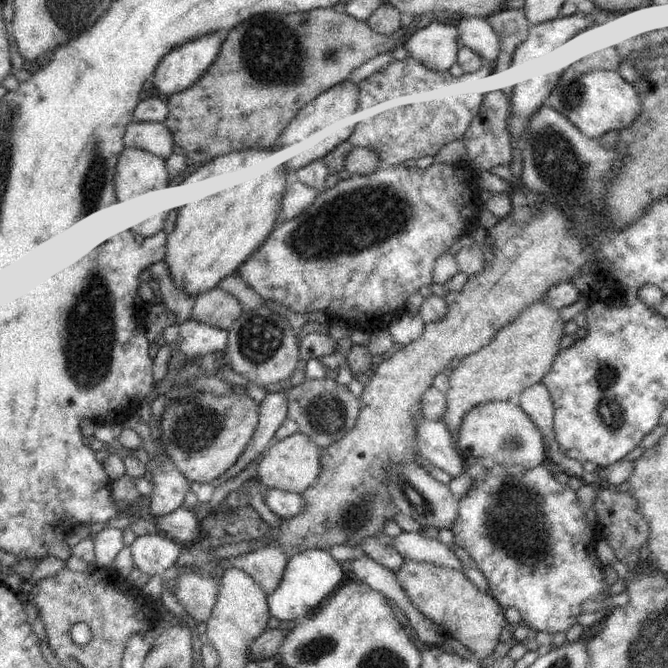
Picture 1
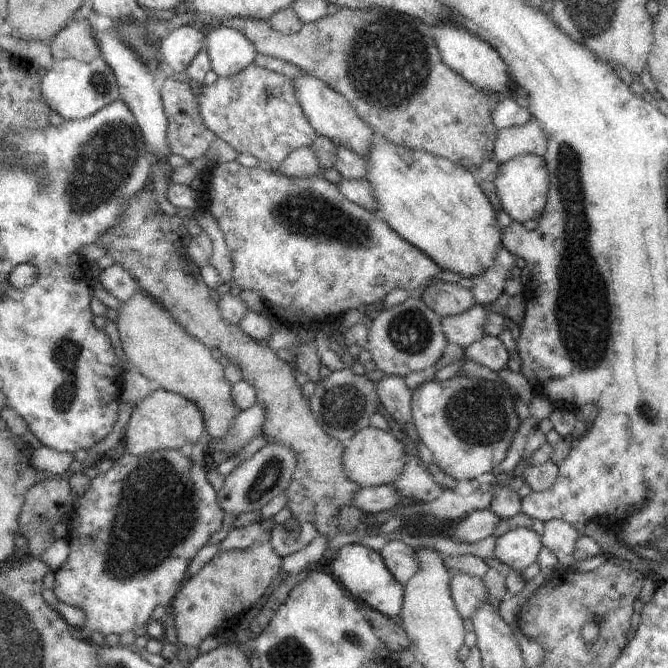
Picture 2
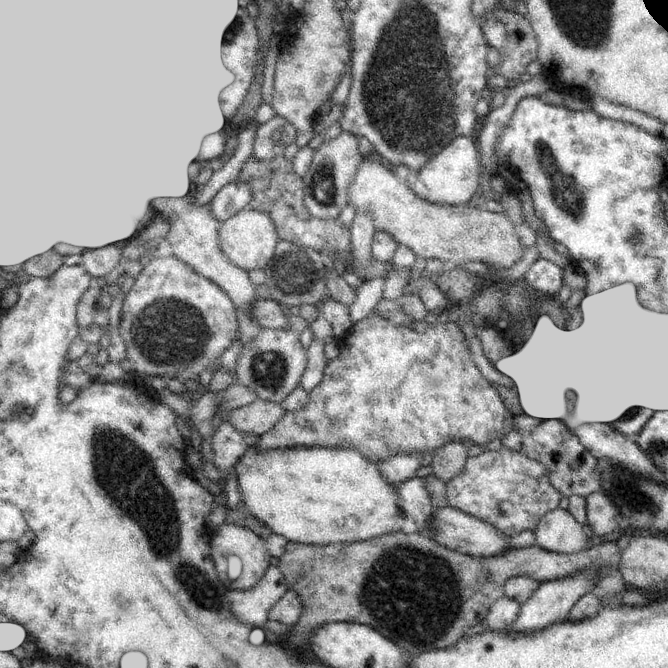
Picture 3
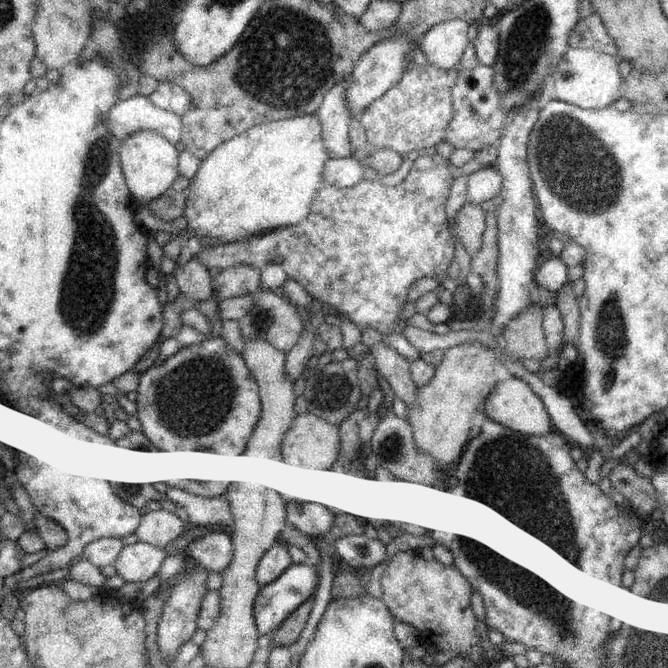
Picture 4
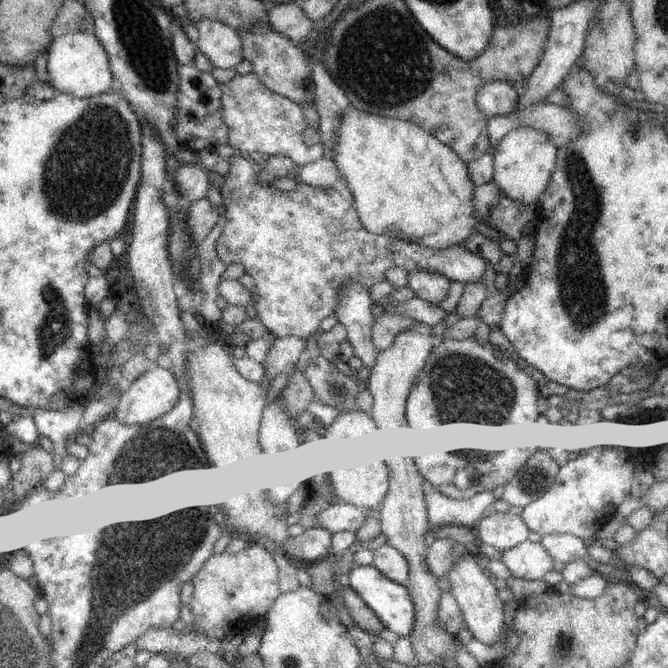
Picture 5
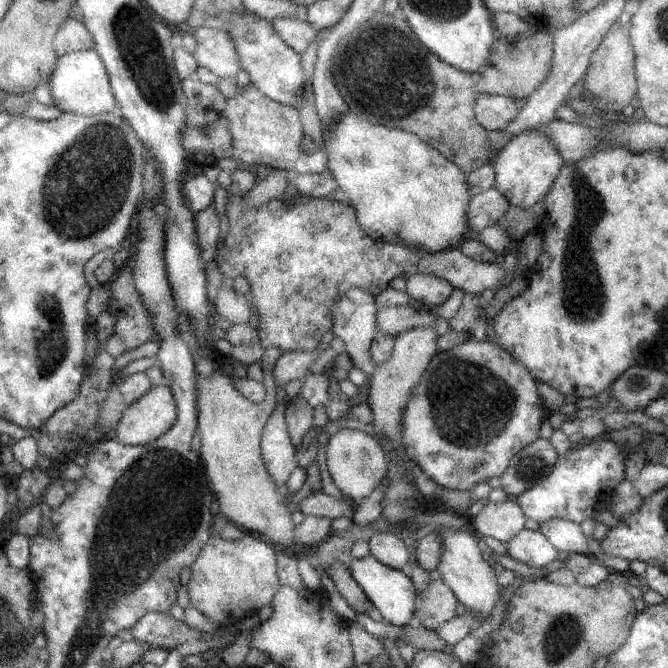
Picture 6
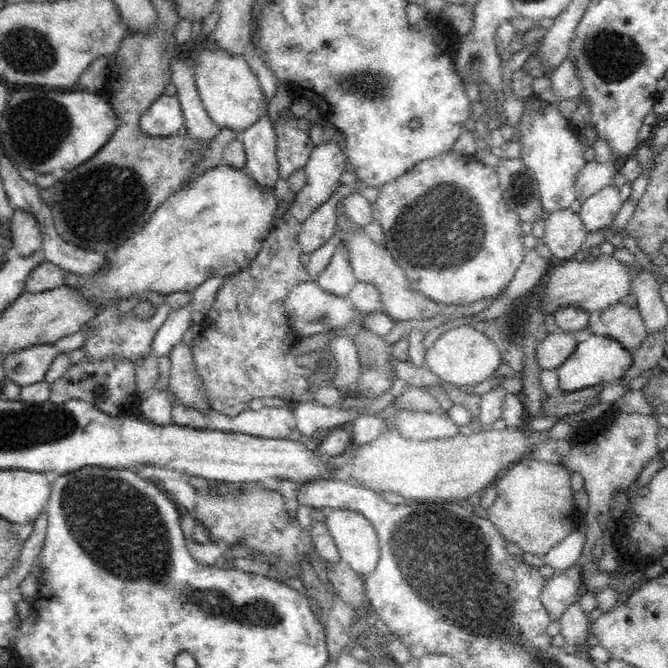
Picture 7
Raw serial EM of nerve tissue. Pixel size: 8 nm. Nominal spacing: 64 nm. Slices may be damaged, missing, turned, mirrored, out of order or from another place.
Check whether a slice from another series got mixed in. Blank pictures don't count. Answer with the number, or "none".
none

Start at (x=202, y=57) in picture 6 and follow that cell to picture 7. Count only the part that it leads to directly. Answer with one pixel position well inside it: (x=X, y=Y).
(x=22, y=367)

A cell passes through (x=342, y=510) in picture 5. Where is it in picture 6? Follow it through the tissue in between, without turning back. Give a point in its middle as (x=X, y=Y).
(x=321, y=505)

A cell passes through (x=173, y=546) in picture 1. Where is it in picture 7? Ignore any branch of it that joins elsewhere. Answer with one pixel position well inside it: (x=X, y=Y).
(x=598, y=212)

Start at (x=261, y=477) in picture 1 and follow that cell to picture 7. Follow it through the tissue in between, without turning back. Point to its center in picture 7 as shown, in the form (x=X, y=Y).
(x=464, y=357)

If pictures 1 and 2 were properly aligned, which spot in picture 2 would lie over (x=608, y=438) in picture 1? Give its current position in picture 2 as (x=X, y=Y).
(x=64, y=424)

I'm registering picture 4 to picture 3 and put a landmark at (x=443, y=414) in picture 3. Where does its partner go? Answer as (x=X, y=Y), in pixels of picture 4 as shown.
(x=395, y=201)

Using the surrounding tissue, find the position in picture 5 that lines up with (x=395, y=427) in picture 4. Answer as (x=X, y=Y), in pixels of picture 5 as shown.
(x=275, y=426)

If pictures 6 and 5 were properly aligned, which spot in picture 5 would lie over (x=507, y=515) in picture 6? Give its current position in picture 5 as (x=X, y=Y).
(x=509, y=528)

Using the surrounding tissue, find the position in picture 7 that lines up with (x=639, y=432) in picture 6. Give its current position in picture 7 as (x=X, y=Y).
(x=521, y=74)

